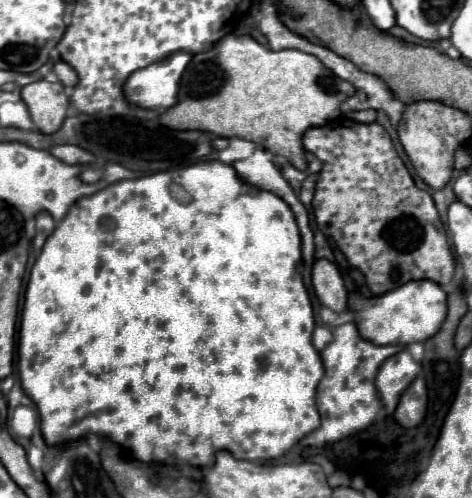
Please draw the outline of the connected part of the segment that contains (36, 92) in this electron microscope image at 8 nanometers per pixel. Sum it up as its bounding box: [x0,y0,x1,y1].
[22,80,70,134]

